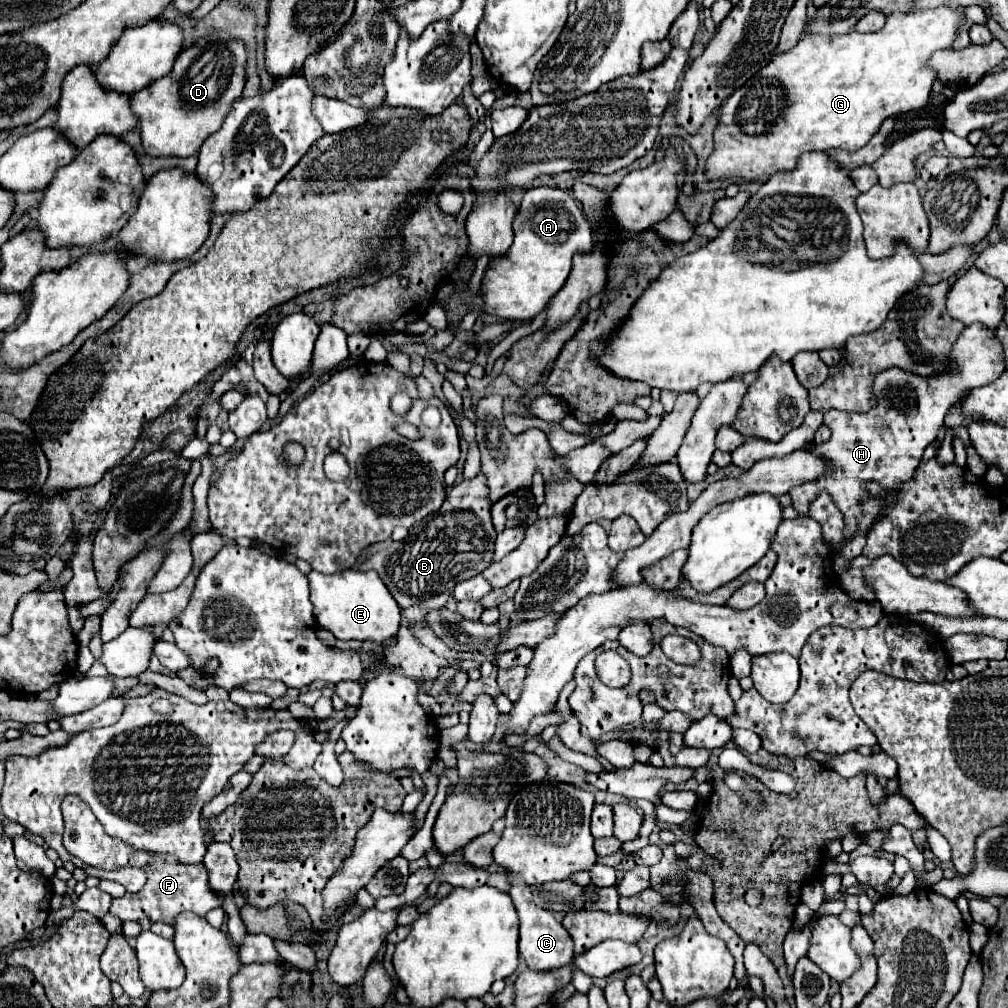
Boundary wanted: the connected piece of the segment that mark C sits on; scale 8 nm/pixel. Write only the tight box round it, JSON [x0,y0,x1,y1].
[506,873,574,971]

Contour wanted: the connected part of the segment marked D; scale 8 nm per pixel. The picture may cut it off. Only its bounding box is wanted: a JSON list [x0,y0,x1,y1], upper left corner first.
[132,31,246,157]

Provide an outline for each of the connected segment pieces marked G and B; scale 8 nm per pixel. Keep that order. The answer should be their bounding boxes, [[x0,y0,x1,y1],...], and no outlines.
[[704,7,970,181],[360,473,496,609]]

